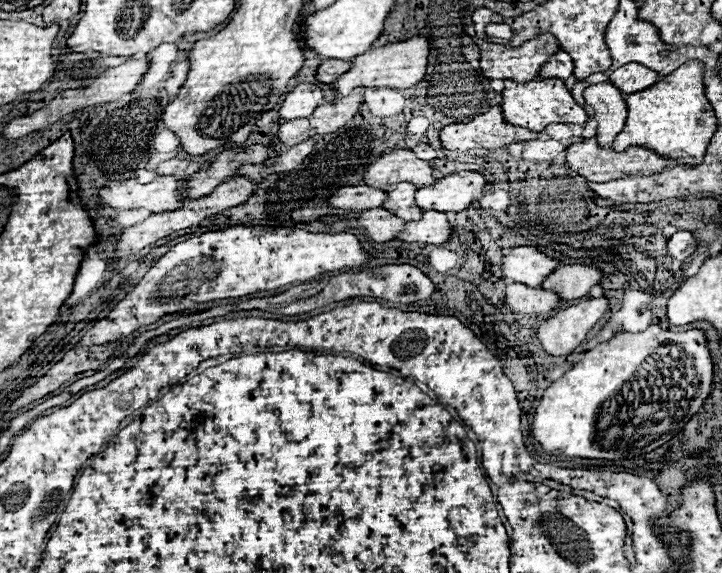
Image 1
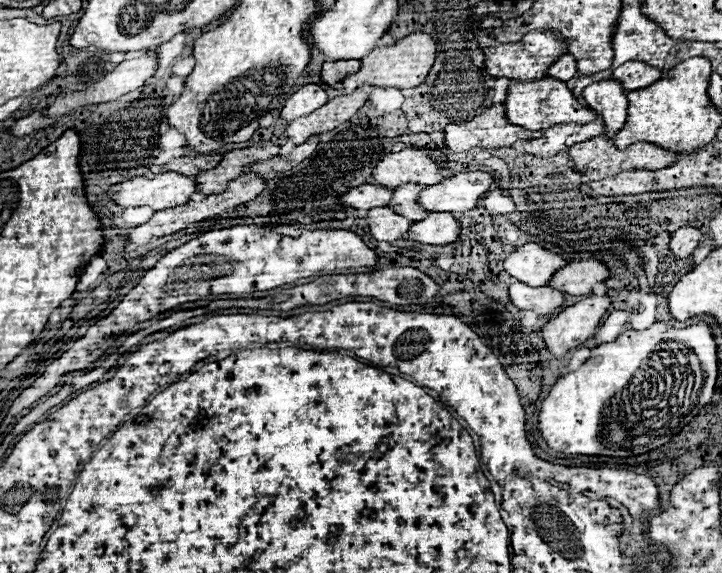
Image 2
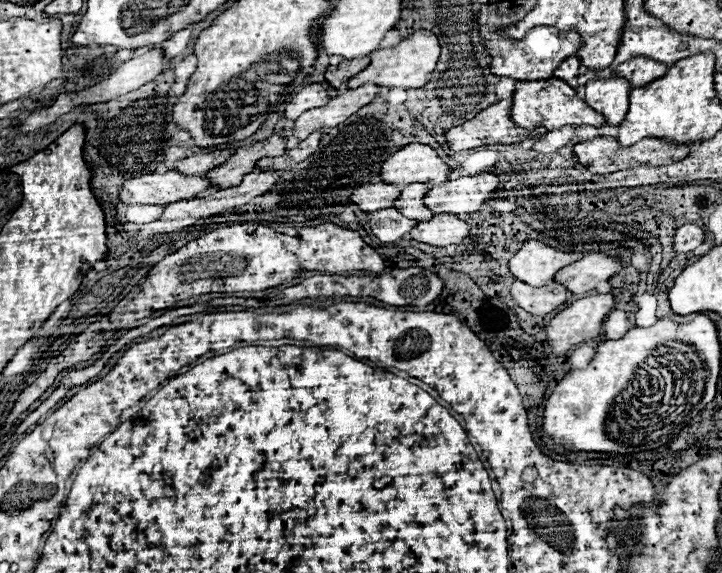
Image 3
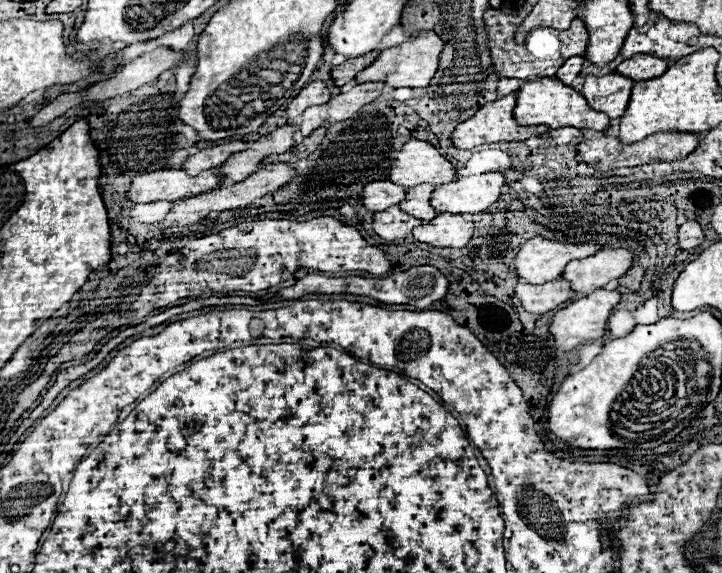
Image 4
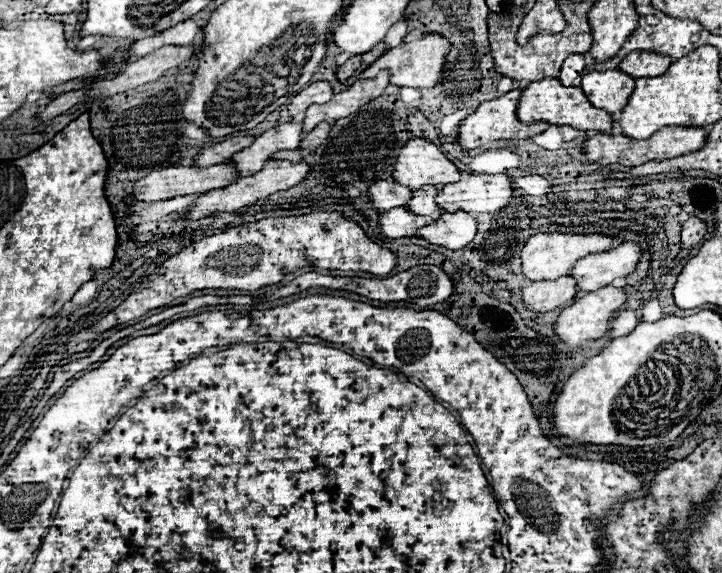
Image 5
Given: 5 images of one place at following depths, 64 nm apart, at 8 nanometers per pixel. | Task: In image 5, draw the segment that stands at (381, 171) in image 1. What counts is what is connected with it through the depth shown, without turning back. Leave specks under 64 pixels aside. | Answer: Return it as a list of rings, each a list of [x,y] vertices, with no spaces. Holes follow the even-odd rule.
[[[424,138],[410,140],[394,166],[394,180],[410,190],[418,190],[426,184],[452,184],[458,182],[460,176],[460,170],[440,152],[440,148]]]

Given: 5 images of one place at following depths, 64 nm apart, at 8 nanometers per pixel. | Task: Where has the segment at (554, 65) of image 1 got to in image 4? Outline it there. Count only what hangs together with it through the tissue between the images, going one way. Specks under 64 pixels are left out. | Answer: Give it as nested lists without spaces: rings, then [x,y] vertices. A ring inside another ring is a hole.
[[[572,56],[572,58],[568,58],[568,60],[562,64],[562,68],[556,72],[556,78],[562,80],[564,84],[570,84],[570,82],[582,72],[584,62],[586,62],[584,56]]]

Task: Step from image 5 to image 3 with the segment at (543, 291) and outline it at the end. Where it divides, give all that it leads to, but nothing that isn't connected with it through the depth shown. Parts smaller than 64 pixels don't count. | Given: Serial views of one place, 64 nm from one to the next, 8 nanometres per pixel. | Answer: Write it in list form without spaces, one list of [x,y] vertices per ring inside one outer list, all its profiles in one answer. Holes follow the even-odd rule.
[[[516,280],[510,288],[512,298],[518,302],[520,308],[524,308],[526,312],[534,314],[534,316],[544,316],[550,314],[552,310],[560,308],[572,294],[558,282],[550,282],[546,286],[534,288],[528,286],[520,280]]]

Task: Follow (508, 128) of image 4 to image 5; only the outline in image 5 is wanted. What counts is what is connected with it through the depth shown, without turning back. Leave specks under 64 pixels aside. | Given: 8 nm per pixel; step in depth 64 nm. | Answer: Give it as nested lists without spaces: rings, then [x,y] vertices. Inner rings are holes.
[[[516,88],[500,98],[482,102],[478,106],[478,110],[474,114],[470,114],[462,124],[460,124],[460,146],[464,150],[472,150],[472,148],[480,148],[484,144],[490,144],[494,140],[530,140],[536,134],[542,134],[550,124],[548,122],[534,122],[534,124],[524,124],[518,120],[516,116],[516,108],[518,108],[518,100],[520,100],[522,88]]]

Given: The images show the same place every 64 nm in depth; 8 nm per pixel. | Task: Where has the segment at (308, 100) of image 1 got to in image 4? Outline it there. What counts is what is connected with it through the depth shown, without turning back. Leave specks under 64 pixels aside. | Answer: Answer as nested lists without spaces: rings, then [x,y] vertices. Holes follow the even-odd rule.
[[[312,82],[308,86],[304,86],[296,98],[292,98],[292,102],[288,104],[288,116],[296,118],[300,116],[308,106],[316,106],[316,104],[326,104],[332,98],[326,82]]]

